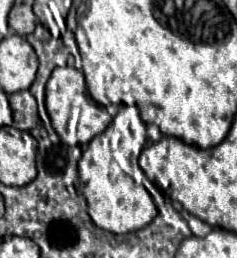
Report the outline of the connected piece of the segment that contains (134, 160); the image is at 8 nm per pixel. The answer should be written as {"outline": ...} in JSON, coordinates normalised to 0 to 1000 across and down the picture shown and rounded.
{"outline":[[[515,407],[464,488],[371,554],[329,624],[325,659],[354,717],[346,748],[371,787],[371,833],[439,895],[489,911],[582,895],[616,880],[671,818],[700,810],[688,740],[616,678],[608,686],[608,663],[582,640],[591,585],[616,562],[616,516],[620,484],[591,461],[582,422]]]}

